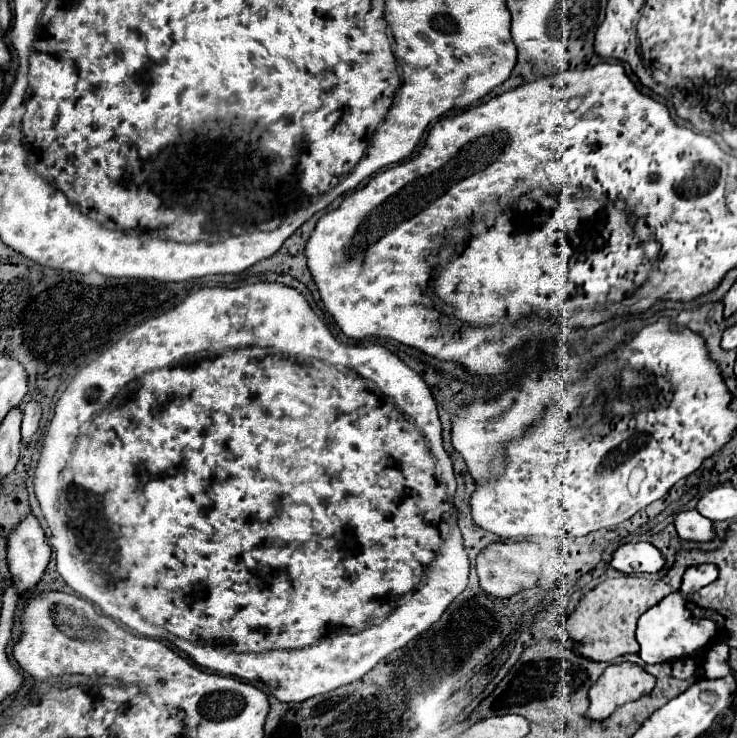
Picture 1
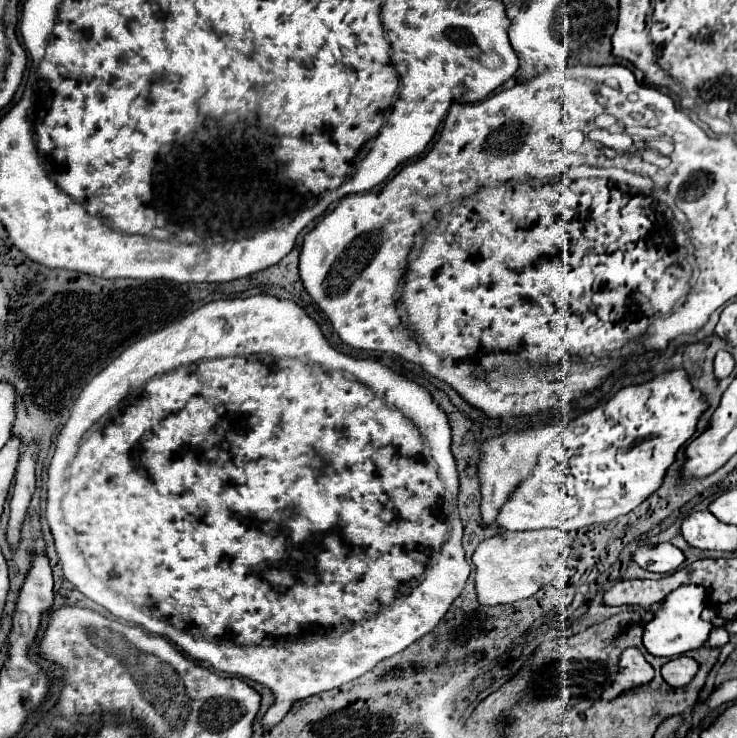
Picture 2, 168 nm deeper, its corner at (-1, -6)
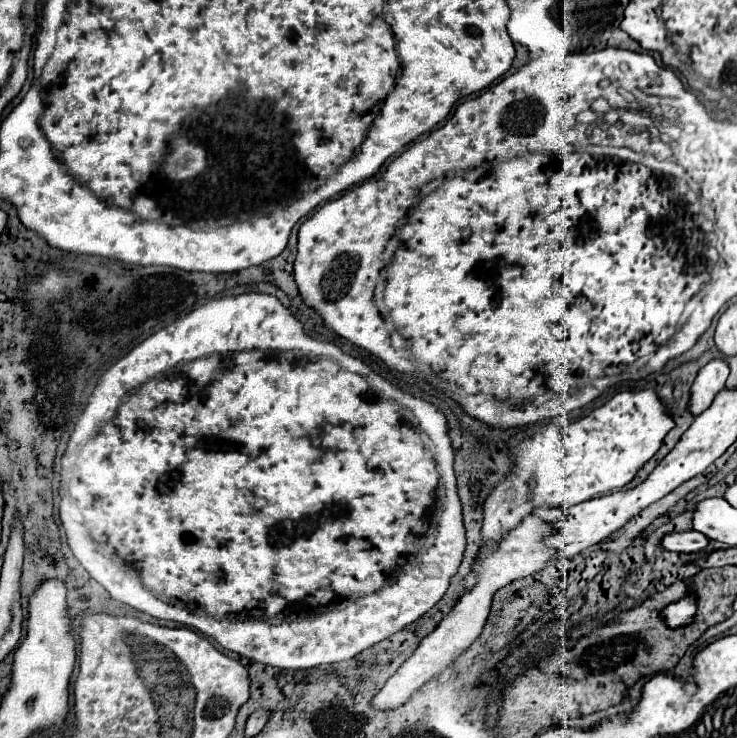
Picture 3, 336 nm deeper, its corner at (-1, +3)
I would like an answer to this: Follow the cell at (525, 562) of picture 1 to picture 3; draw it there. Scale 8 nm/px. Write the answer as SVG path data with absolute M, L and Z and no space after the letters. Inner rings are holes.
M528 514L520 522L518 528L512 528L510 532L504 534L502 540L498 540L494 550L482 548L478 554L478 562L474 566L474 572L476 572L474 588L470 592L466 592L462 596L462 600L458 600L458 604L452 608L452 612L438 624L438 628L420 642L418 650L402 664L402 668L374 696L372 706L380 708L380 710L392 710L392 708L402 706L412 696L412 692L416 692L424 682L428 682L432 676L442 672L448 664L452 664L480 636L480 632L486 624L492 596L500 588L512 584L514 580L538 574L556 556L554 550L550 550L550 546L544 544L544 538L548 538L548 534L554 534L554 528L548 522L542 522L542 518Z

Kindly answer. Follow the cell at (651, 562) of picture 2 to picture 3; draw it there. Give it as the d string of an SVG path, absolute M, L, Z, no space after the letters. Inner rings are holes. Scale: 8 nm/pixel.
M690 530L690 532L670 532L662 538L660 546L668 552L682 552L682 554L692 554L692 552L700 552L702 548L706 548L708 538L704 538L700 532Z

